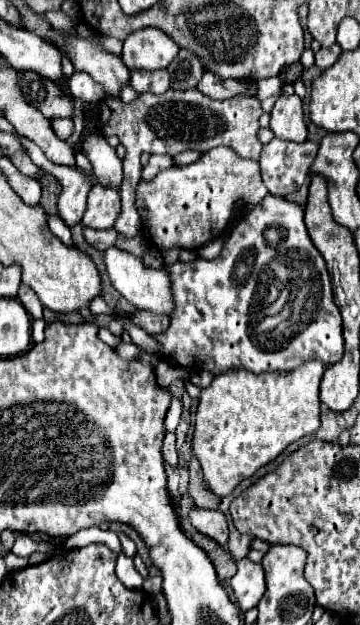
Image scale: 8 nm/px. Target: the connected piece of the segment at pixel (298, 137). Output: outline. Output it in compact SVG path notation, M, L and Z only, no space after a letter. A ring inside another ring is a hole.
M280 96L270 112L270 130L276 138L290 140L290 142L304 142L308 136L306 120L304 120L304 108L302 100L292 96Z

